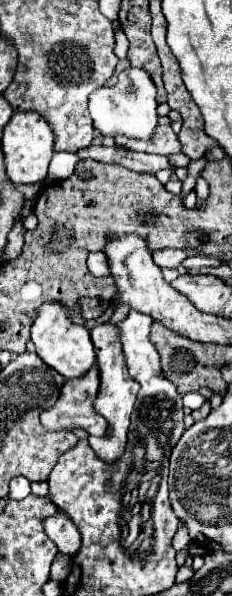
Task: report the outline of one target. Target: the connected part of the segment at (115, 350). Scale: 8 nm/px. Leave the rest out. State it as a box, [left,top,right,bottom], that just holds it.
[88,323,140,465]

